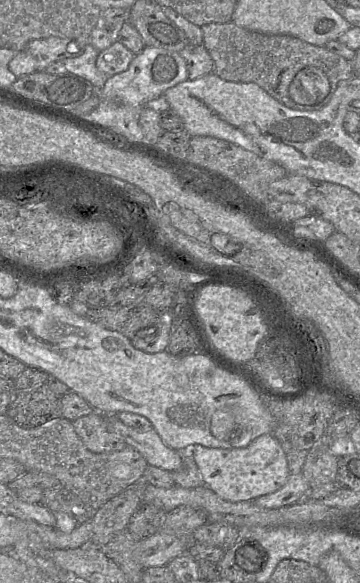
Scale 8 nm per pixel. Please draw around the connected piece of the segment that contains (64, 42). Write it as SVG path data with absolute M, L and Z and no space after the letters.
M51 36L30 41L23 51L28 51L37 60L36 72L44 72L56 61L80 56L84 49L73 38Z

